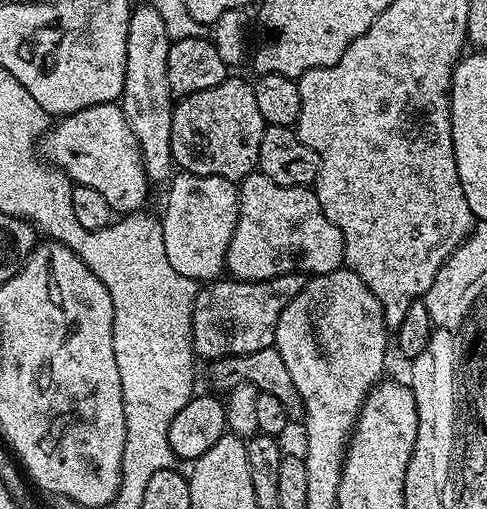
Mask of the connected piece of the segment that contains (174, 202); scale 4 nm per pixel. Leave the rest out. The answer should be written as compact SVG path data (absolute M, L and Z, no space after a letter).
M177 171L167 188L168 205L164 208L162 223L170 266L174 266L178 274L197 282L217 279L225 271L230 238L240 213L237 185L226 178Z

